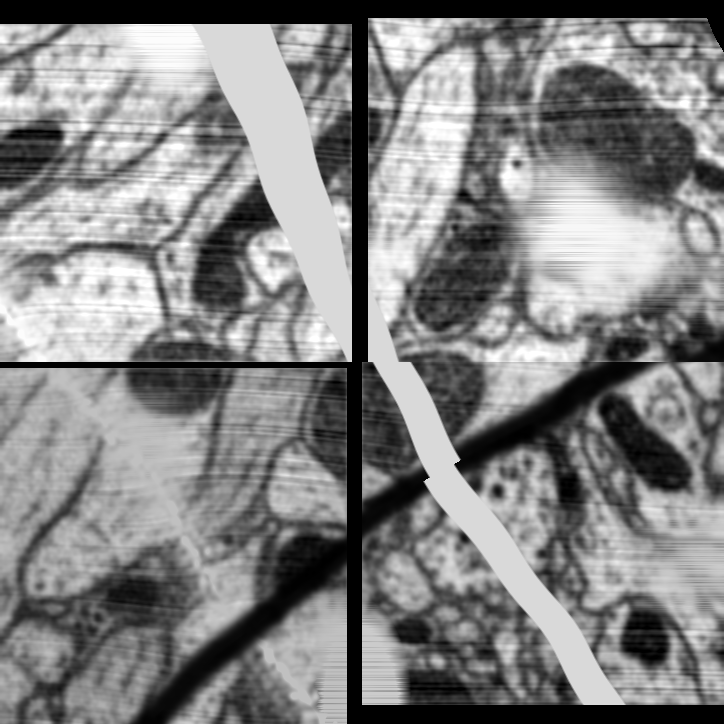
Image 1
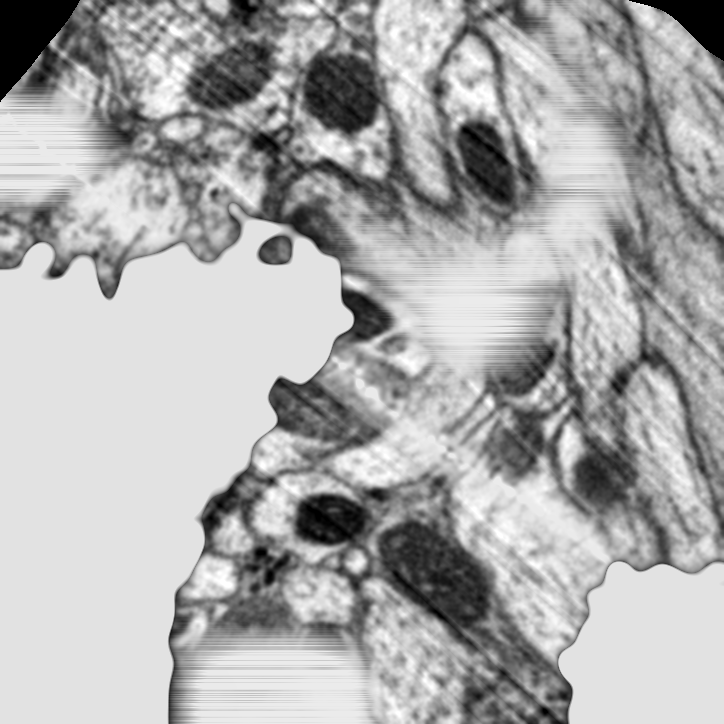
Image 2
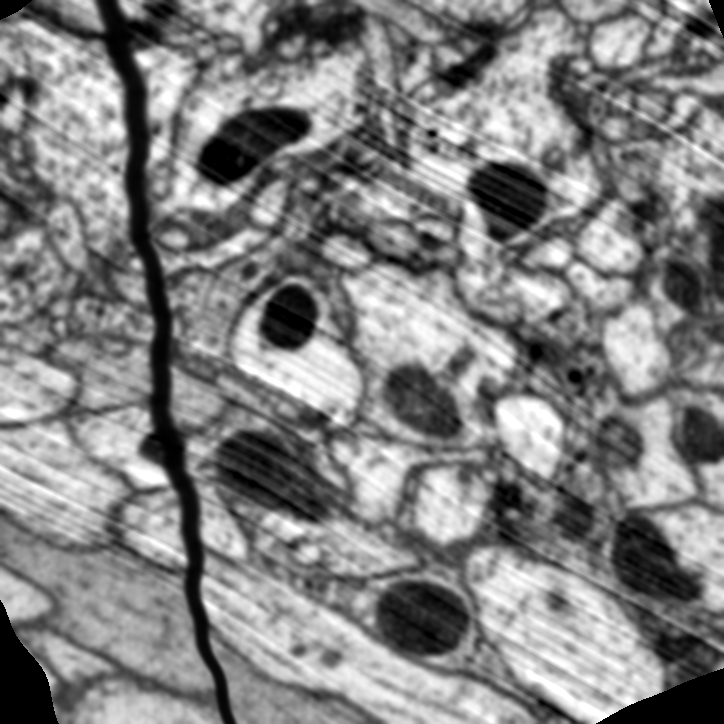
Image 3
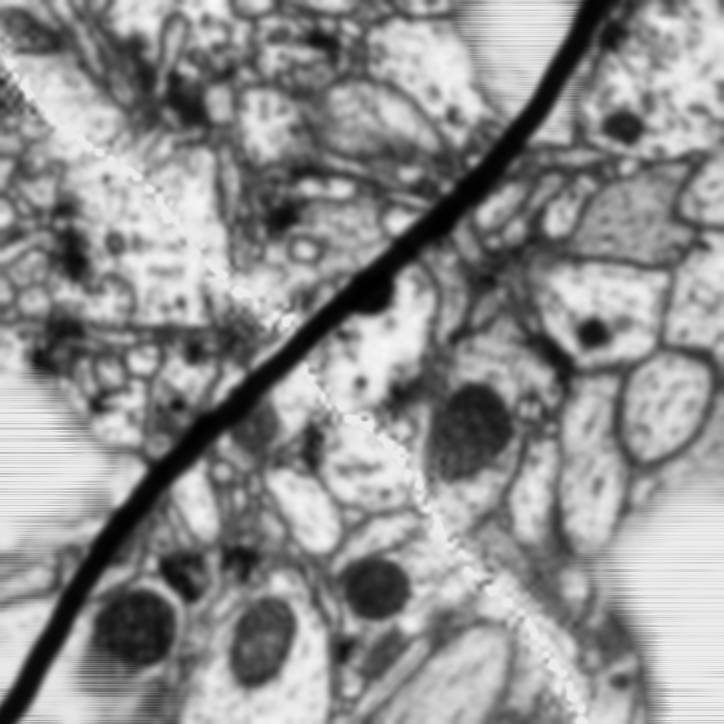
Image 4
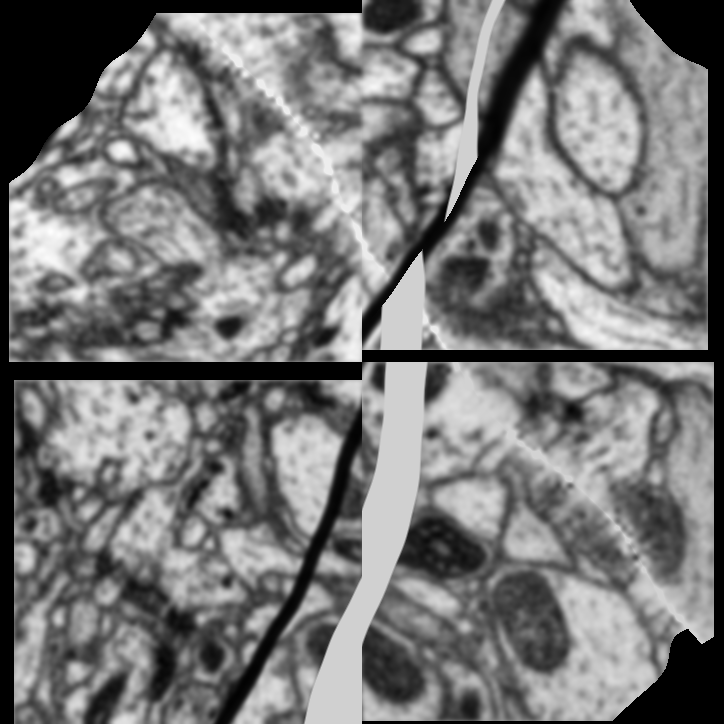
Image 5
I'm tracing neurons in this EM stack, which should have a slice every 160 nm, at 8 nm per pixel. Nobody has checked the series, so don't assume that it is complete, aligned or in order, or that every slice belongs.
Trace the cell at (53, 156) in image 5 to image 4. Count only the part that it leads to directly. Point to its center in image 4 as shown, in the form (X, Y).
(251, 0)

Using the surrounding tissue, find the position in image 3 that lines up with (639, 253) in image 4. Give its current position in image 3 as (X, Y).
(98, 404)

